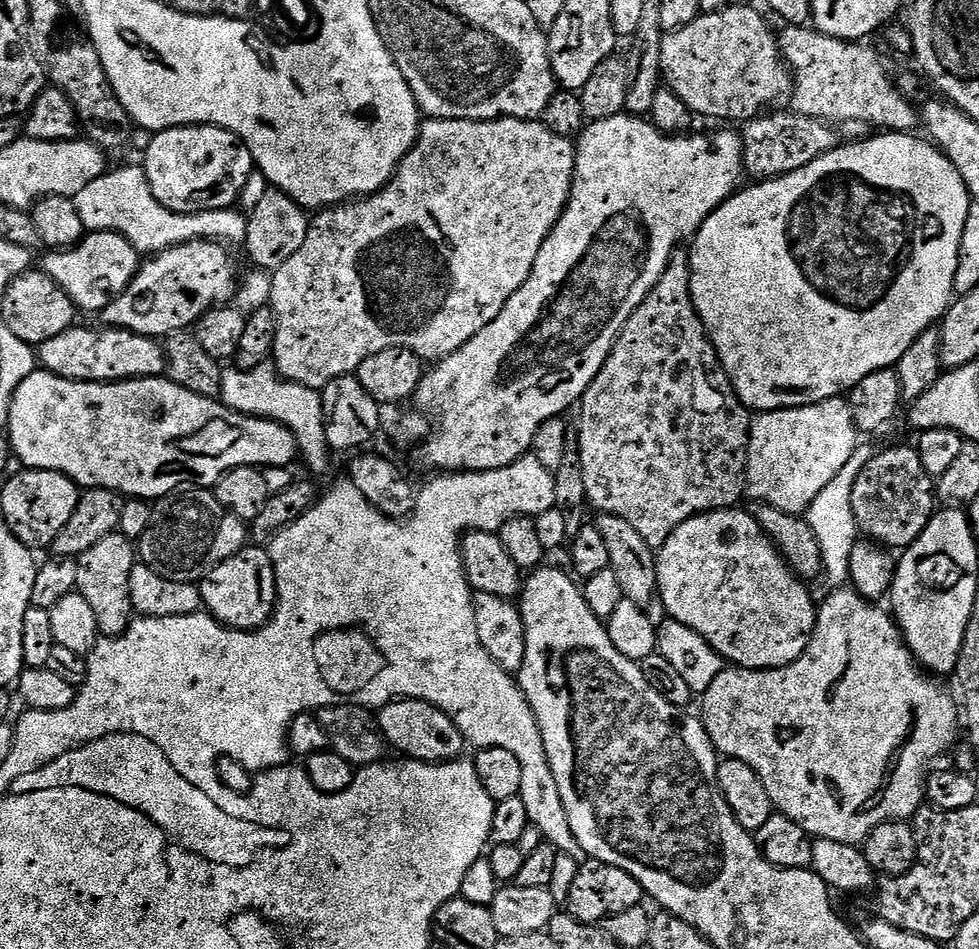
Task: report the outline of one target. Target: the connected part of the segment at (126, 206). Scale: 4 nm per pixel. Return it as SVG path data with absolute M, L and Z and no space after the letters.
M140 166L108 170L90 182L74 199L78 218L89 233L118 232L141 254L165 252L167 248L176 248L179 244L188 244L192 240L214 240L225 246L240 246L243 245L248 229L247 215L232 208L199 212L193 216L166 210L158 198L154 198L150 182Z

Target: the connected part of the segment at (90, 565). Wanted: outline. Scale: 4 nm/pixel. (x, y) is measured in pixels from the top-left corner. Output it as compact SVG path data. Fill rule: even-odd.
M119 531L111 532L102 542L90 546L76 560L78 582L76 592L90 602L94 618L105 637L120 636L127 630L134 619L134 609L130 598L130 574L138 562L138 552L133 541L120 535Z

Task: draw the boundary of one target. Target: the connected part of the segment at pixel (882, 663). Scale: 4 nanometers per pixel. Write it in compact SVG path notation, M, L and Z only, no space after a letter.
M840 586L840 589L837 592L832 592L824 600L824 605L821 603L819 605L817 614L816 614L816 625L812 631L812 637L810 642L806 646L806 650L797 658L793 664L788 664L784 668L765 668L763 670L757 670L754 668L738 668L735 666L729 667L727 670L722 671L718 674L718 678L714 678L714 682L708 687L706 695L703 697L704 700L704 716L702 715L702 723L705 730L708 732L708 737L712 739L712 747L716 749L717 753L721 757L727 758L729 760L741 760L746 762L754 769L758 774L758 778L762 778L762 782L766 786L766 794L770 794L772 799L773 809L781 816L788 816L794 822L798 822L798 826L802 826L802 830L806 830L809 836L820 840L820 839L829 839L833 842L840 842L846 844L859 845L863 842L866 837L869 836L871 832L874 831L880 824L886 824L889 822L908 822L915 817L916 813L920 811L922 807L922 801L920 799L924 796L924 767L931 762L935 756L940 756L948 747L952 744L952 738L954 736L955 728L958 728L958 704L955 699L952 700L935 684L932 679L927 675L920 676L921 669L918 667L917 661L914 659L911 652L908 651L908 646L904 642L904 637L893 617L889 615L887 611L883 612L882 609L876 608L875 603L869 602L860 595L859 592L853 590L848 586Z

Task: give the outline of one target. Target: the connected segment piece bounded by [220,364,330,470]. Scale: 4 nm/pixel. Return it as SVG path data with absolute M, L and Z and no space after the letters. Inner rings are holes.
M263 364L251 369L230 368L221 375L220 400L228 408L244 415L273 420L289 429L296 439L297 451L312 470L328 466L330 449L325 438L323 395L278 376L276 370Z

